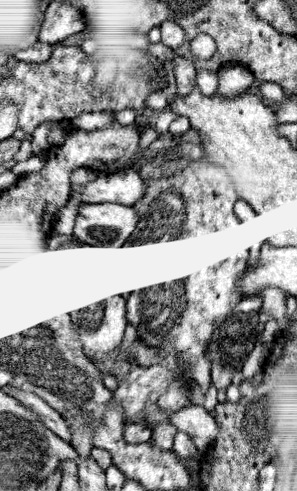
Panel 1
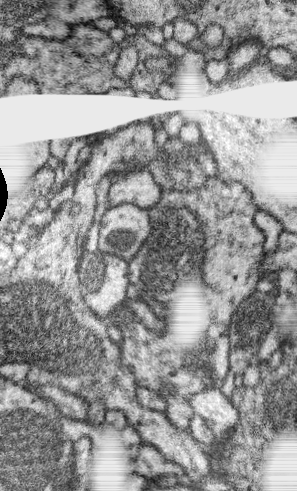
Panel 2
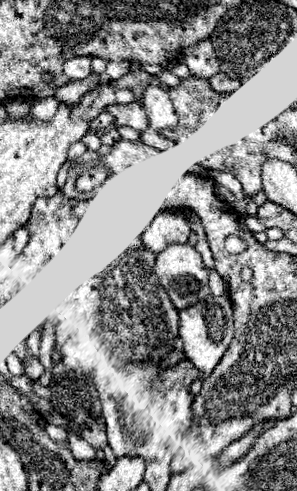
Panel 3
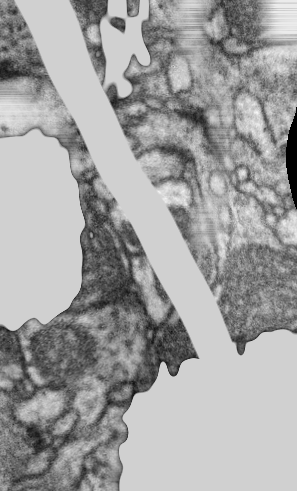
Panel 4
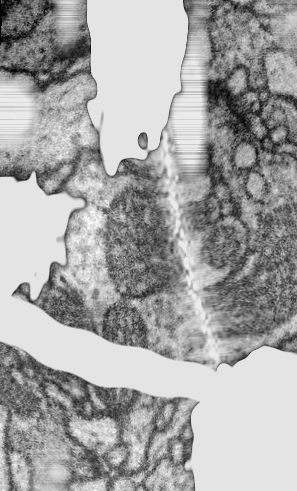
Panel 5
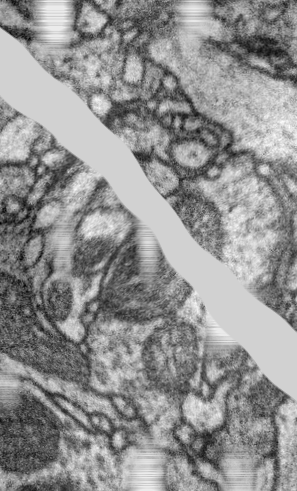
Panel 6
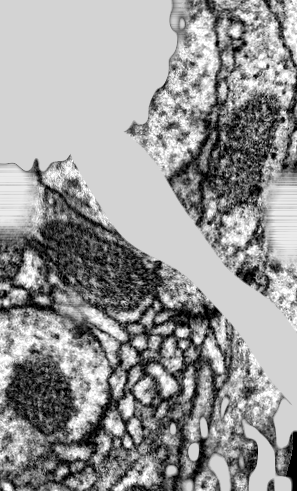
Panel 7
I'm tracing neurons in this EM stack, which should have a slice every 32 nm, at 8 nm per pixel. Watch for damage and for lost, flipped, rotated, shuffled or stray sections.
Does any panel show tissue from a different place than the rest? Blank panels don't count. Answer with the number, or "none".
7

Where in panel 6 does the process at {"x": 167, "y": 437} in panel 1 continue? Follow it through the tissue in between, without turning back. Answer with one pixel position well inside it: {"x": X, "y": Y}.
{"x": 215, "y": 243}

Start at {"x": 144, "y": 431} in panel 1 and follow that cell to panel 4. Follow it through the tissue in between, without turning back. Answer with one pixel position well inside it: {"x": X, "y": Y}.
{"x": 123, "y": 394}

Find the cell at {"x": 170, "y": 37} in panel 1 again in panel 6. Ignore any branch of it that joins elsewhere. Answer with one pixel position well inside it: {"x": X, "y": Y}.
{"x": 215, "y": 29}

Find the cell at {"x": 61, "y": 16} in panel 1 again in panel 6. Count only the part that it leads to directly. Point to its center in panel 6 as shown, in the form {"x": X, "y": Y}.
{"x": 90, "y": 23}

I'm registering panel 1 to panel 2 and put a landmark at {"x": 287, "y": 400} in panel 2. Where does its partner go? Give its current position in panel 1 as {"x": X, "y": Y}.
{"x": 264, "y": 417}

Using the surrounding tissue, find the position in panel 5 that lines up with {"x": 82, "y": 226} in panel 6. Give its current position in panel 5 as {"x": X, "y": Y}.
{"x": 210, "y": 185}

